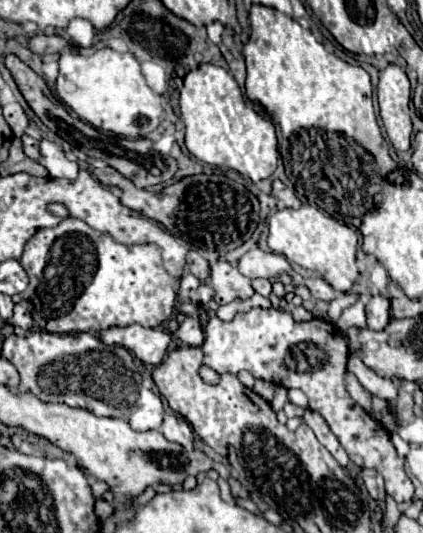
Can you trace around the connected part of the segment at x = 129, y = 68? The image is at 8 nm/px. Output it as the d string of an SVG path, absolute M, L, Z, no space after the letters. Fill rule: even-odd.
M98 49L92 55L80 55L64 51L60 55L56 93L82 121L126 139L148 137L160 125L162 97L146 85L140 61L132 53Z

